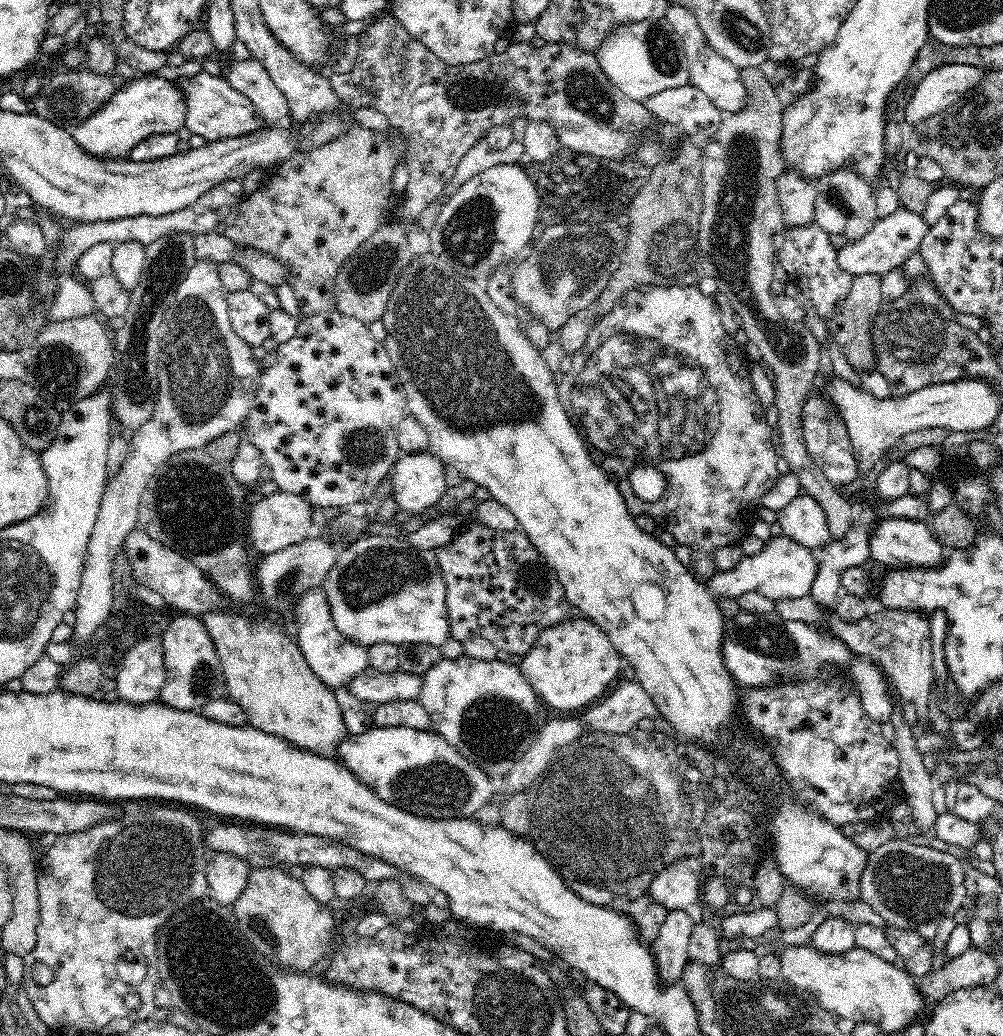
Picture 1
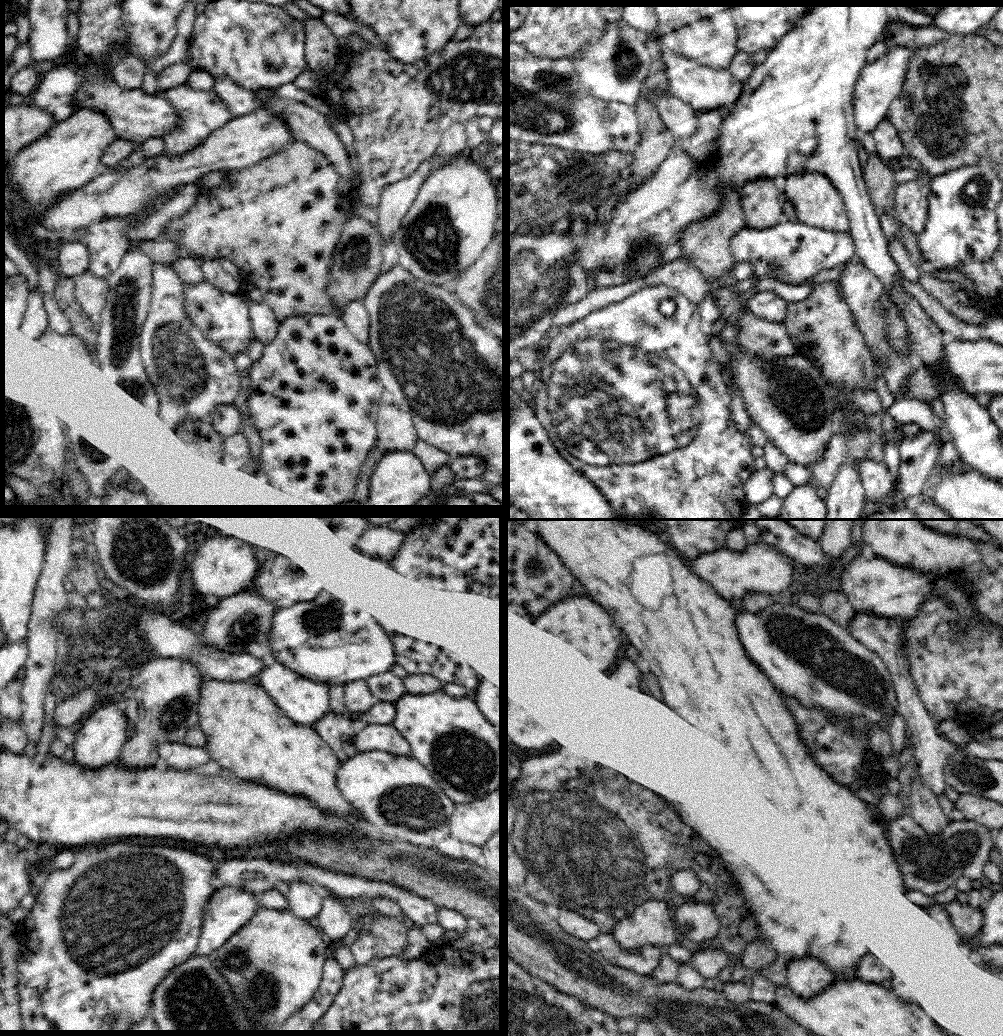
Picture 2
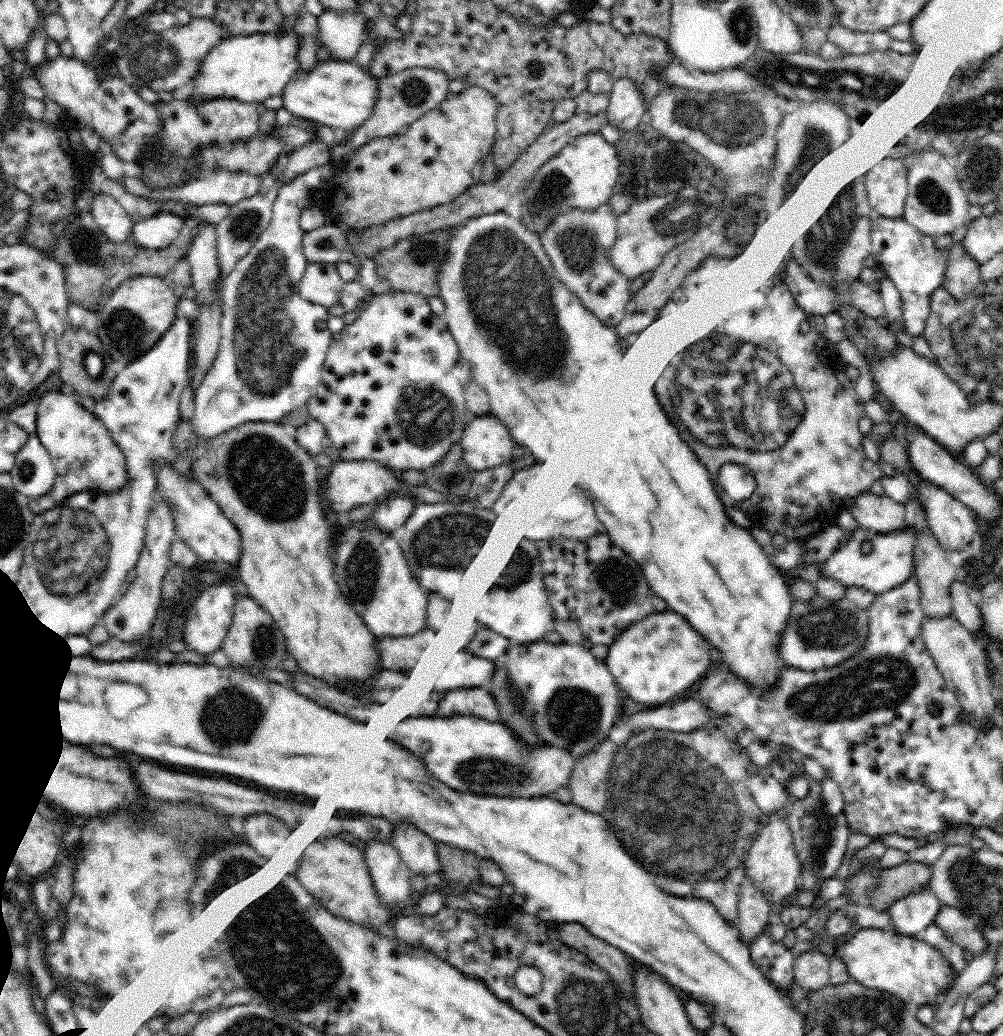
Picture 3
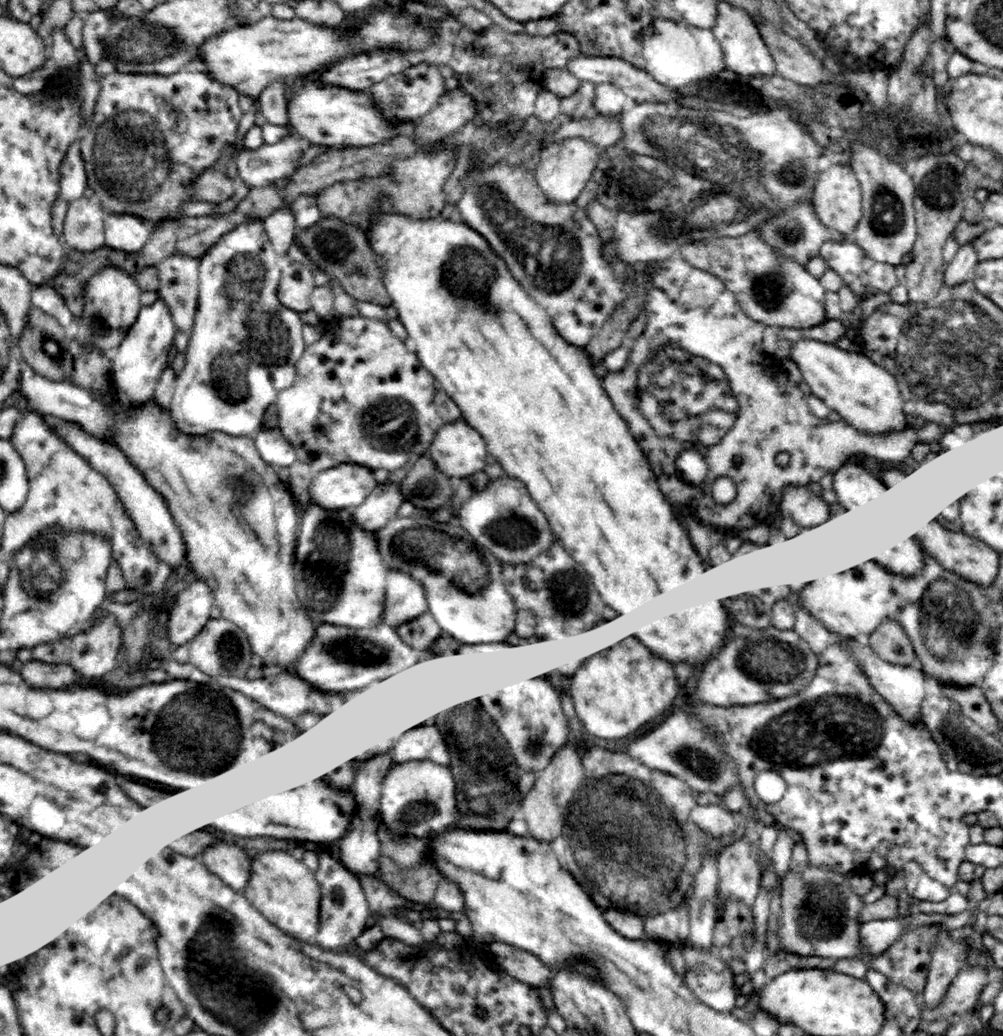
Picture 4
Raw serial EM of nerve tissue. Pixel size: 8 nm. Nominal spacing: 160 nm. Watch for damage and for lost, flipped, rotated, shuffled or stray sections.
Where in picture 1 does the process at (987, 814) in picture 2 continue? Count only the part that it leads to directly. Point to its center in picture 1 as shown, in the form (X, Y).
(950, 828)

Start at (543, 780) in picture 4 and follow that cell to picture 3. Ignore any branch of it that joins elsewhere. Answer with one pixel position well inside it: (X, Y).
(589, 785)

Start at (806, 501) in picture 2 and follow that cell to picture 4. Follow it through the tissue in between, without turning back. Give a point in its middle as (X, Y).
(797, 501)

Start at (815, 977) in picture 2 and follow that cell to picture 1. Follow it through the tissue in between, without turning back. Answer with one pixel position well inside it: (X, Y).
(833, 937)

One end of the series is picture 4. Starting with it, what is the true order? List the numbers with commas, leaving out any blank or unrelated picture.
4, 3, 1, 2

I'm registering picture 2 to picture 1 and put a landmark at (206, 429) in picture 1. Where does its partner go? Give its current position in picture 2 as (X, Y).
(189, 425)

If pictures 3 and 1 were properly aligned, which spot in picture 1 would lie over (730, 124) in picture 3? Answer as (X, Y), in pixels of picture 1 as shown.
(656, 143)

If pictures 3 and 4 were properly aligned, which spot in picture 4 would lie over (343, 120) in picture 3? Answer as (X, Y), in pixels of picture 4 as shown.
(316, 131)

